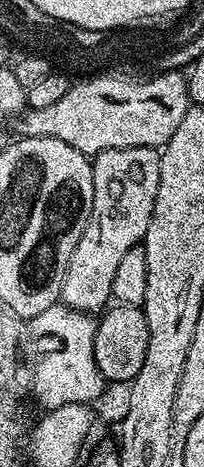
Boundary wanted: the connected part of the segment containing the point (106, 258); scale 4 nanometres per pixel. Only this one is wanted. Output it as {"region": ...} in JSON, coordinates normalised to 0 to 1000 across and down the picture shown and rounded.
{"region":[[[623,315],[613,321],[505,323],[461,334],[446,349],[456,370],[451,456],[412,493],[407,505],[358,533],[348,563],[314,589],[304,655],[368,670],[485,670],[549,647],[544,621],[554,593],[574,585],[574,567],[613,552],[632,533],[686,527],[721,507],[730,473],[750,465],[750,439],[770,422],[779,394],[784,325],[755,317]]]}

